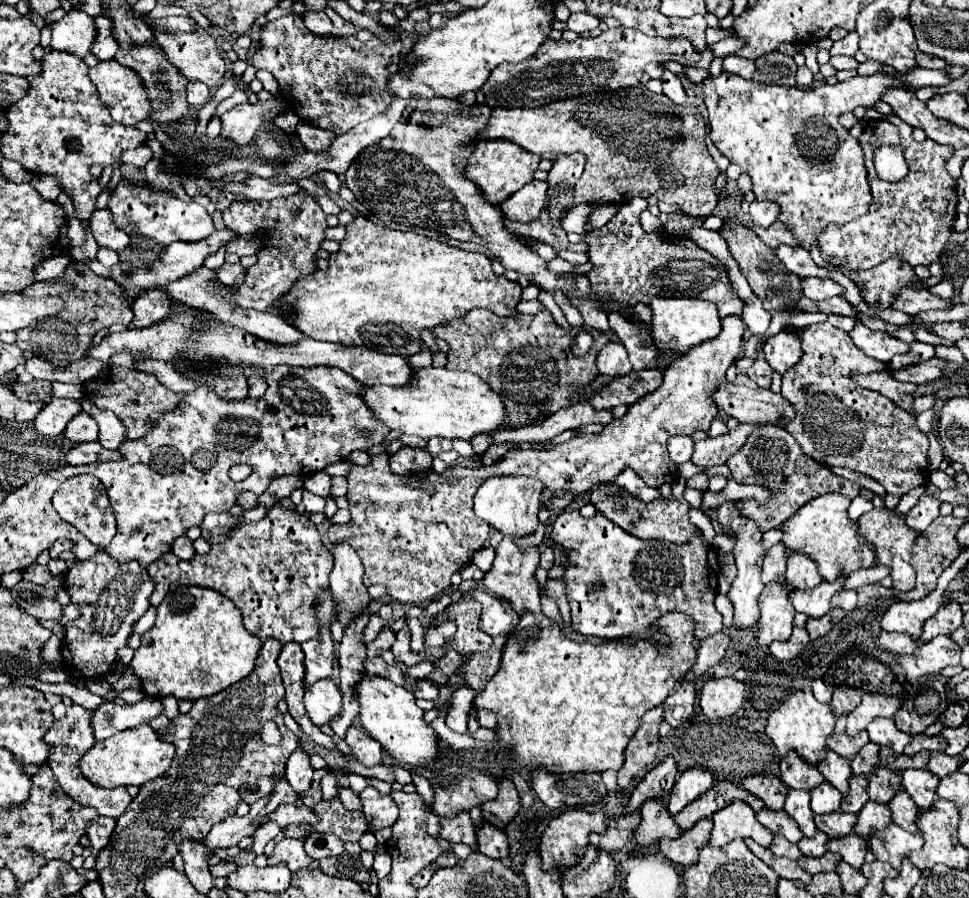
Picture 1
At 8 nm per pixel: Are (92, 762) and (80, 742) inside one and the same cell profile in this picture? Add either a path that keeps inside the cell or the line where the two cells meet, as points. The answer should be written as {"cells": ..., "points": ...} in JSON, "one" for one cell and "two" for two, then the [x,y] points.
{"cells":"two","points":[[98,740],[79,761],[79,769],[81,769],[83,775],[89,781],[96,783],[99,787],[112,789],[123,786],[126,788]]}

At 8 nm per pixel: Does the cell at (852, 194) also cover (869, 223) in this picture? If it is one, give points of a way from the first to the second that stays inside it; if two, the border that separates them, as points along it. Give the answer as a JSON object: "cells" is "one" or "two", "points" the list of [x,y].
{"cells":"two","points":[[858,140],[864,151],[864,162],[872,193],[872,203],[869,212],[843,226],[830,223],[825,232],[821,233],[819,237],[819,246]]}

